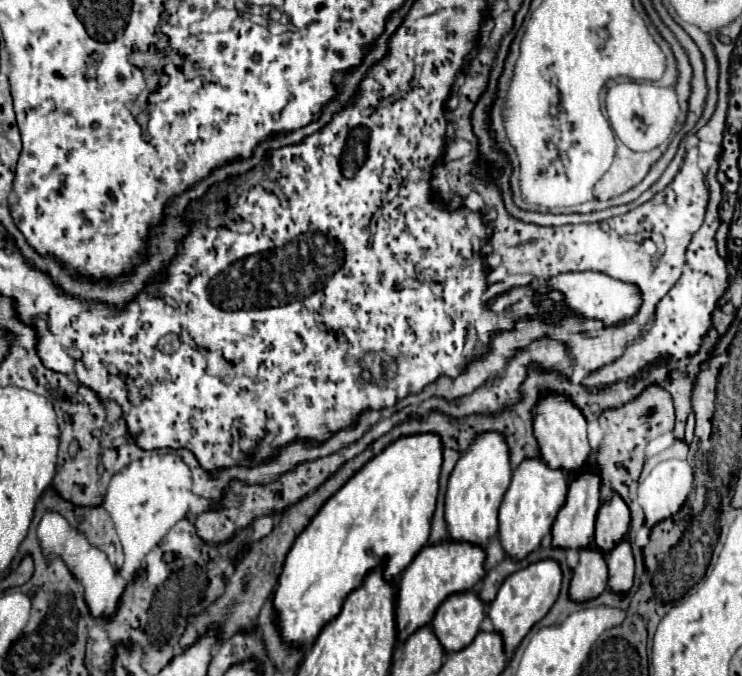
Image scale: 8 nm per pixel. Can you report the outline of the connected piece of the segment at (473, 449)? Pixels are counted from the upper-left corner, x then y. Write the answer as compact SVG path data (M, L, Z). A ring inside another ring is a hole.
M486 431L474 437L470 447L462 453L448 479L446 491L446 525L450 537L456 541L472 541L488 547L498 533L498 507L510 485L512 467L506 439L498 431Z

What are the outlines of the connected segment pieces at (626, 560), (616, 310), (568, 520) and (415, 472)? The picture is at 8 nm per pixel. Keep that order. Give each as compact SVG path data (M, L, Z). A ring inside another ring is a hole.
M624 537L606 555L606 561L608 561L608 569L610 569L610 579L608 579L610 589L618 591L618 593L626 593L632 587L632 579L634 579L634 557L632 557L628 537Z
M594 271L562 273L562 275L554 277L548 285L566 295L566 305L572 307L572 311L576 311L578 315L584 315L584 317L600 319L606 325L620 325L624 319L638 313L638 307L642 303L640 291L636 285L628 285L628 283L612 279L604 273L594 273Z
M588 463L570 481L566 503L558 511L556 521L552 525L552 545L568 547L568 549L590 547L594 541L594 521L596 521L598 507L600 507L600 477L596 477L596 469Z
M418 433L392 441L382 453L372 457L338 493L334 493L310 521L304 533L294 541L276 587L274 607L280 613L280 627L284 641L302 647L314 643L320 629L332 621L346 599L346 595L360 587L364 575L384 565L388 581L396 579L414 559L414 555L428 543L430 521L436 507L438 477L442 467L442 441L436 433Z

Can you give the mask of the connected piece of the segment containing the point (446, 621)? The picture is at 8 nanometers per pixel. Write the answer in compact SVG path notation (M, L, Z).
M462 591L448 597L432 619L432 629L446 651L460 651L480 631L486 603L476 591Z

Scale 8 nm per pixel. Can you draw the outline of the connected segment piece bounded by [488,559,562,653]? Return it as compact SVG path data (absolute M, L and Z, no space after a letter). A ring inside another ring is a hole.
M542 559L536 563L530 563L528 567L508 575L504 583L498 589L496 599L488 605L488 617L494 623L494 629L502 633L504 639L504 649L506 653L514 653L518 643L524 639L524 635L532 629L536 621L540 621L548 609L554 605L558 591L562 583L562 569L558 561L552 559Z

